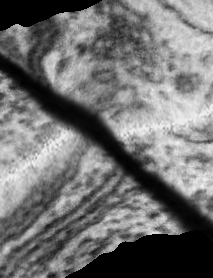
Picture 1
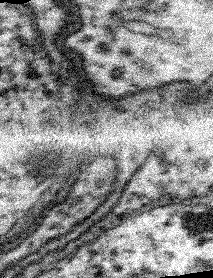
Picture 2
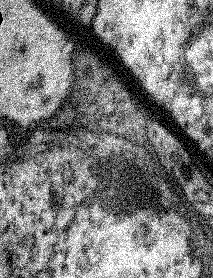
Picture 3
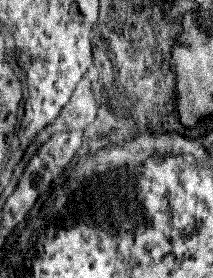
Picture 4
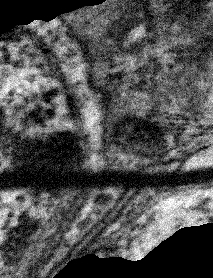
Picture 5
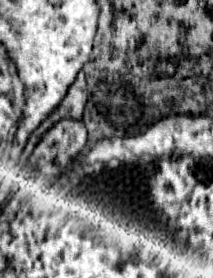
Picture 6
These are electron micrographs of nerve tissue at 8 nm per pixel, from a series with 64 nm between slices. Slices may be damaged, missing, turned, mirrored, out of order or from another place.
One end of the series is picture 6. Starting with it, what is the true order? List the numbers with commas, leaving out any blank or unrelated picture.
6, 5, 4, 3, 2, 1

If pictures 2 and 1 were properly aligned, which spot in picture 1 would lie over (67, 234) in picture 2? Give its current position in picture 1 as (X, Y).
(88, 210)

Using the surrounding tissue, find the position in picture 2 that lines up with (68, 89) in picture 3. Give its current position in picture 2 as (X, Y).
(122, 81)

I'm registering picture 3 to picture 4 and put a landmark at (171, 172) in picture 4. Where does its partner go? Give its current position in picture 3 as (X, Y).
(54, 160)

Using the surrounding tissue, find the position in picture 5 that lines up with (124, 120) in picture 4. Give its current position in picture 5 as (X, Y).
(118, 135)

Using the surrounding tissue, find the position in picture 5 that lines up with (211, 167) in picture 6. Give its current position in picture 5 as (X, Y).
(52, 70)

